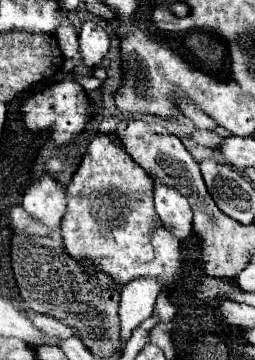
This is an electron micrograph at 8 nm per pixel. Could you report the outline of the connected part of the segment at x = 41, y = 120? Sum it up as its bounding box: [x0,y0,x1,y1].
[22,80,96,146]

